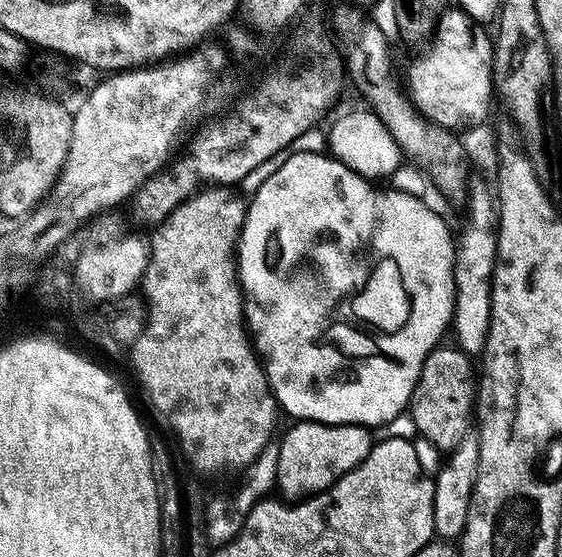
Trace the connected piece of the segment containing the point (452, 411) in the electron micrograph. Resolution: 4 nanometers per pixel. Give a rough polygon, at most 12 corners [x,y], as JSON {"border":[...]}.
{"border":[[458,347],[433,350],[409,414],[450,454],[473,429],[477,369]]}

